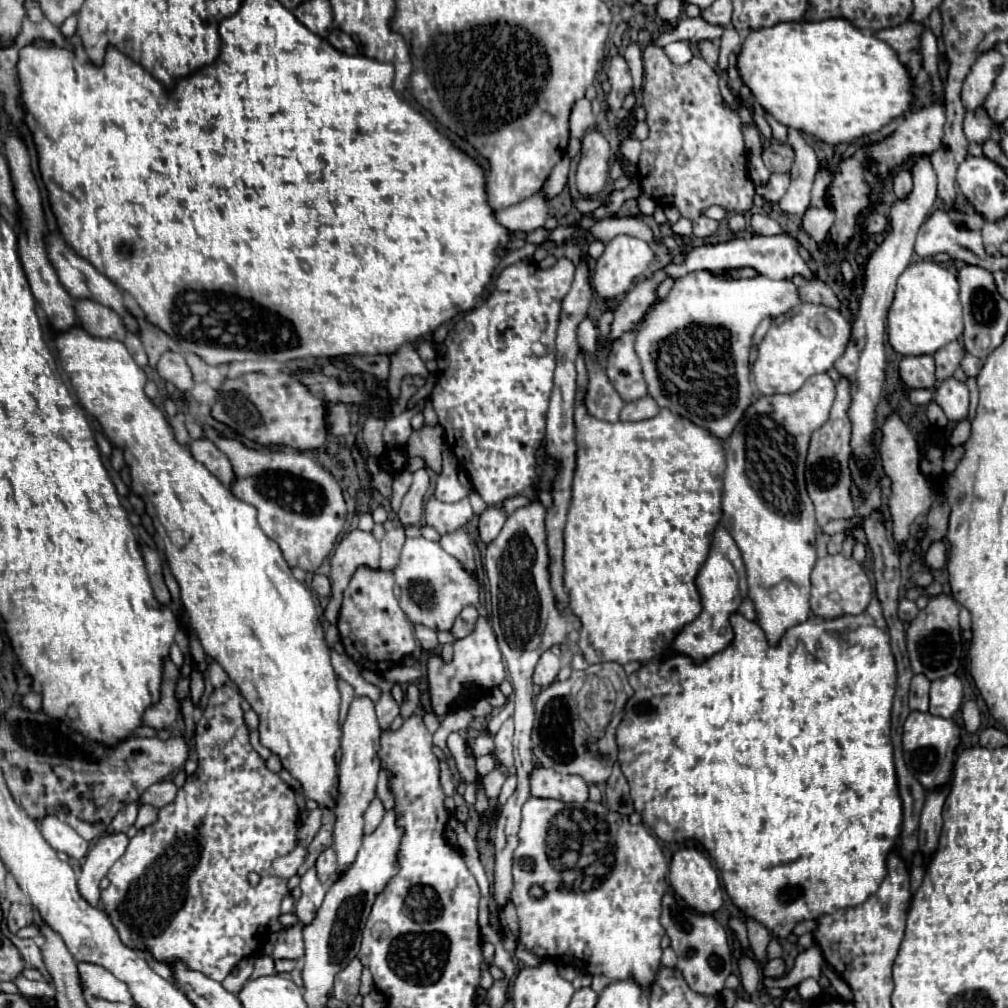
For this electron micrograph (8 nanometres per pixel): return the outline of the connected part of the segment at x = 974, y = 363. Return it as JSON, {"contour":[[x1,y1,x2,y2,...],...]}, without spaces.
{"contour":[[965,354,967,358,963,358,963,362,961,362,961,368,963,368,963,372,967,374,967,378,971,376,971,378,975,378,979,372,981,372,981,366,983,366,983,360,981,358,977,358,977,356,971,356,971,354]]}

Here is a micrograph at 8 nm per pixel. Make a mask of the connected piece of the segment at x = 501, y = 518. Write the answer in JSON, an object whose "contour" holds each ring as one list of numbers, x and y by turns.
{"contour":[[489,506,481,516,479,516,479,536,483,542,491,542,503,528,507,520,507,514,501,506]]}

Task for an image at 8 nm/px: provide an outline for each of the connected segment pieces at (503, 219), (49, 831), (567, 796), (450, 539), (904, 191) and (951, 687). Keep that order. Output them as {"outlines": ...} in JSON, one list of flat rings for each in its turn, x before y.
{"outlines":[[[537,192,535,196,515,204,515,206,495,212,495,218,511,234,517,234,517,232,527,234,527,232,533,232,545,224,547,212,549,212,549,202,543,198,541,192]],[[47,816,39,822,43,838,59,852,65,852,69,858,83,860,89,852,89,844,65,822,57,820,55,816]],[[537,768,531,776,531,796,555,798,561,802,585,802,587,782,581,776,563,776,549,768]],[[457,528,455,532,449,532,449,534,441,536,439,544,443,546,445,552,449,552,455,558,459,558,459,562,465,568,475,570,475,554,473,554,471,540,469,540,469,534,465,532,465,528]],[[899,170,893,178,893,190,895,190,895,196,897,198,905,198,909,192,911,192,911,172,909,170]],[[945,676,937,682,931,682,931,706,929,712,941,718,953,718,961,708,963,688,957,676]]]}

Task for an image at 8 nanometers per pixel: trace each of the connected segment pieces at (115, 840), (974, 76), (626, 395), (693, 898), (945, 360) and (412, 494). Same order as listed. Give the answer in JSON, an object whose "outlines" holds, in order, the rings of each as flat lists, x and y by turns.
{"outlines":[[[105,834,97,840,93,850,87,854,87,858,81,864,77,886,81,896,91,904,99,904,99,882,105,878,109,868,119,860,129,844,127,834]],[[987,50,985,54,977,56,977,62,971,66,961,92,961,100,967,110,975,110,983,104,985,96,993,88,993,80,997,78,1001,66,1003,56,997,50]],[[633,330,615,340,607,358,607,376,625,402,647,396,647,384,641,374,639,360,633,352]],[[681,848,673,854,668,880,673,890,701,914,717,912,723,904,719,876,697,848]],[[955,340,955,342,949,342,947,346,943,346,941,350,937,350,937,354,933,356,935,358,935,364,937,364,937,380,945,380,945,378,951,378,953,372,959,368,959,362,963,358,963,348,961,344]],[[421,468,413,474,413,484,409,492,405,494,401,510,399,510,399,520,403,526,419,524,423,516,423,498,425,498,427,488,429,488,429,474,425,468]]]}

